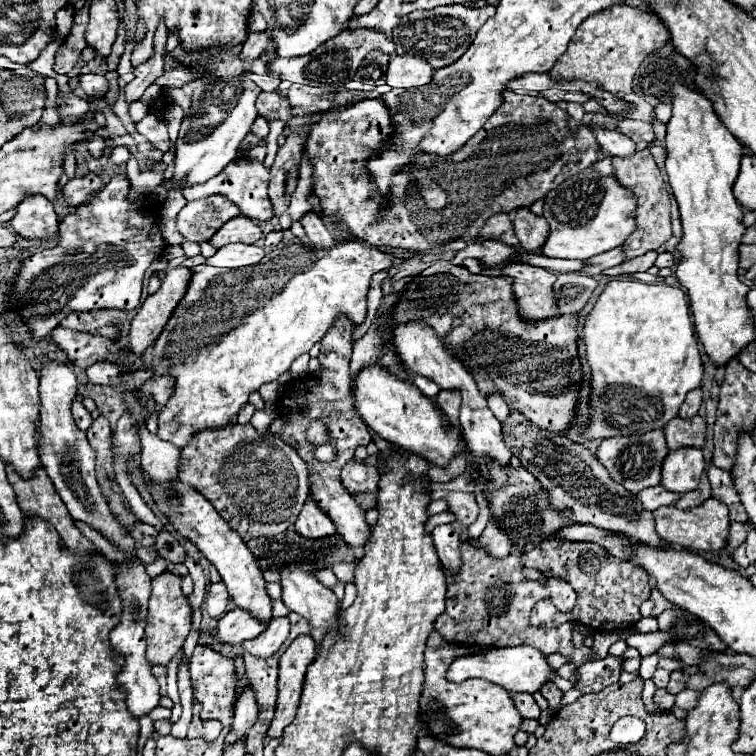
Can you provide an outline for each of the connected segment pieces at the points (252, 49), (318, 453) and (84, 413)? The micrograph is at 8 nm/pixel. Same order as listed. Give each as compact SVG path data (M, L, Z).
M250 32L246 41L242 44L242 52L240 52L240 60L251 61L258 58L268 44L270 36L266 32Z
M324 444L314 450L314 456L319 461L331 462L335 458L335 450L329 444Z
M74 400L74 408L72 408L72 414L74 414L74 420L76 420L76 426L80 430L88 430L88 426L92 424L92 416L90 412L84 408L84 404L78 400Z

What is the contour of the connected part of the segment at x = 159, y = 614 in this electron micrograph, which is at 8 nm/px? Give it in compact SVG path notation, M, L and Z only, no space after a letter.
M162 572L152 578L152 596L148 606L148 622L146 622L146 660L150 664L162 664L166 666L180 650L182 644L192 630L192 608L188 604L188 598L180 590L180 576L172 572Z

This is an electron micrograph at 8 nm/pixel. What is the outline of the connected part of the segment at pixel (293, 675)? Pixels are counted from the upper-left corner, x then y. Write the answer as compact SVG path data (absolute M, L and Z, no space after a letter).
M304 634L304 636L298 636L280 656L278 702L276 702L276 716L268 728L270 738L282 736L282 730L294 720L300 704L300 696L302 696L306 670L314 662L316 654L318 654L316 642L308 634Z

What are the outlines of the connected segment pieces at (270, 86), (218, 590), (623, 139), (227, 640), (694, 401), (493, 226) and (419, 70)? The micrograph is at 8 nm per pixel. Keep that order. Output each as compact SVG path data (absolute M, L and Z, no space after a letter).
M246 72L242 78L248 78L248 80L254 80L256 85L261 88L263 92L274 92L276 86L280 84L280 80L276 80L276 78L272 78L271 74L267 75L258 75L252 74L252 72Z
M220 580L210 586L206 610L212 618L220 618L226 612L226 604L228 604L228 590L226 590L226 584Z
M594 128L594 132L596 132L596 140L604 152L608 152L612 156L620 156L620 158L634 156L636 142L630 140L626 134L606 130L606 128Z
M234 608L230 612L226 612L216 626L216 636L222 644L228 646L238 646L244 640L256 638L260 632L266 630L266 624L258 624L258 620L254 620L252 616L246 616L246 612Z
M700 388L690 390L690 392L686 394L684 404L680 406L680 416L682 416L682 418L692 418L692 416L698 414L700 406L702 406L702 390L700 390Z
M508 214L490 216L490 220L486 220L486 224L482 226L482 232L478 236L480 238L496 238L496 240L502 240L510 246L518 244L518 238L514 234L514 228L512 228L512 222L510 222Z
M390 56L388 70L386 70L386 84L390 88L418 88L426 86L432 80L432 68L426 64L426 60L418 56Z

